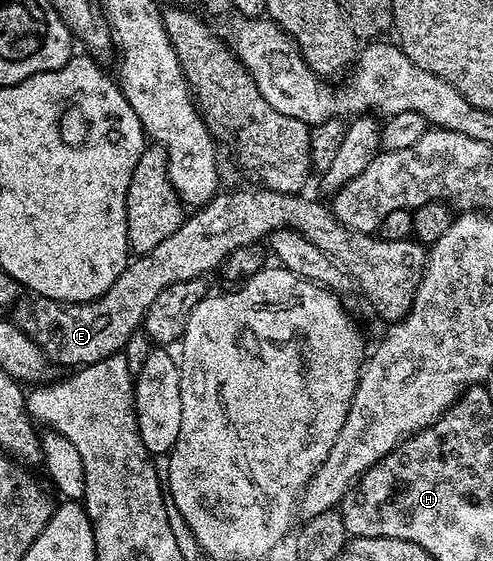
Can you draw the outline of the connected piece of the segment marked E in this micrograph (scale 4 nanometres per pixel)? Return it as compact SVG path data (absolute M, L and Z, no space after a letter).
M268 188L260 189L229 190L226 194L225 191L218 192L205 206L194 209L178 230L167 236L167 240L155 244L151 252L136 255L117 277L115 284L111 284L111 288L107 288L107 292L103 292L103 296L99 296L94 302L62 304L50 298L34 297L34 302L25 314L25 322L23 321L25 333L45 353L45 357L54 367L80 368L102 362L105 358L124 351L128 338L142 327L147 308L155 300L155 296L159 296L159 292L163 292L171 284L206 276L205 274L211 273L220 262L224 263L230 252L244 251L244 246L249 246L260 238L261 241L268 239L276 230L288 229L299 232L308 242L315 244L319 252L323 252L331 261L337 263L356 286L358 284L365 293L366 300L373 305L374 312L385 321L385 324L399 322L409 313L415 300L415 292L419 288L419 280L425 271L427 250L422 243L416 240L387 240L371 234L360 234L333 217L328 205L320 206L301 194L280 194Z

